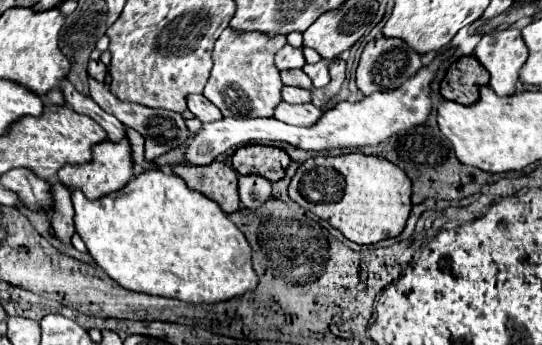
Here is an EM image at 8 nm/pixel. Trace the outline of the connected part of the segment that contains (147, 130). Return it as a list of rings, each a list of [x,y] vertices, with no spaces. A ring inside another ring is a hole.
[[[88,77],[89,91],[92,95],[92,99],[106,111],[106,113],[112,113],[114,117],[118,117],[126,127],[132,127],[136,129],[144,139],[146,139],[146,149],[144,149],[144,157],[146,161],[154,161],[156,157],[184,145],[188,139],[190,139],[190,131],[182,119],[180,113],[172,113],[172,111],[166,111],[166,109],[152,109],[152,107],[142,107],[138,103],[124,103],[124,101],[118,101],[110,89],[108,89],[108,83],[98,83],[94,81],[92,77]]]

